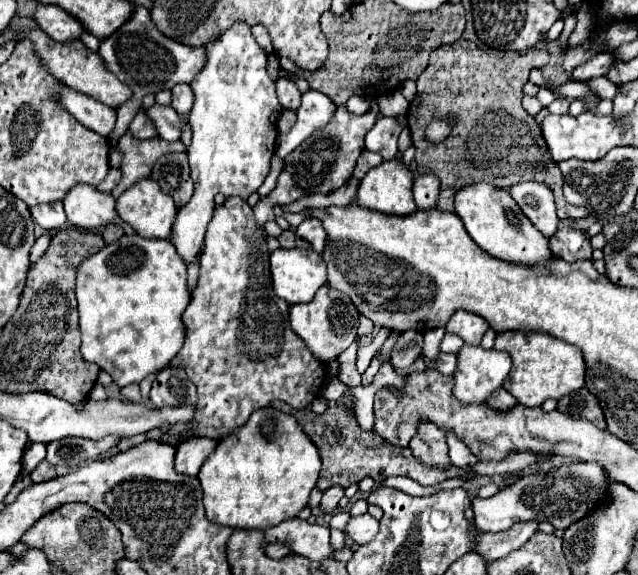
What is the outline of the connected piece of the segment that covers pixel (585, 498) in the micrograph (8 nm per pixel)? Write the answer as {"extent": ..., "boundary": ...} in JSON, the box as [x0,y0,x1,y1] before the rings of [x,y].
{"extent":[471,462,607,532],"boundary":[[[575,462],[551,472],[523,476],[517,484],[499,490],[491,498],[473,498],[471,508],[475,512],[475,526],[481,532],[503,532],[519,520],[549,520],[555,528],[565,530],[599,502],[599,498],[605,494],[605,478],[607,474],[597,462]]]}

